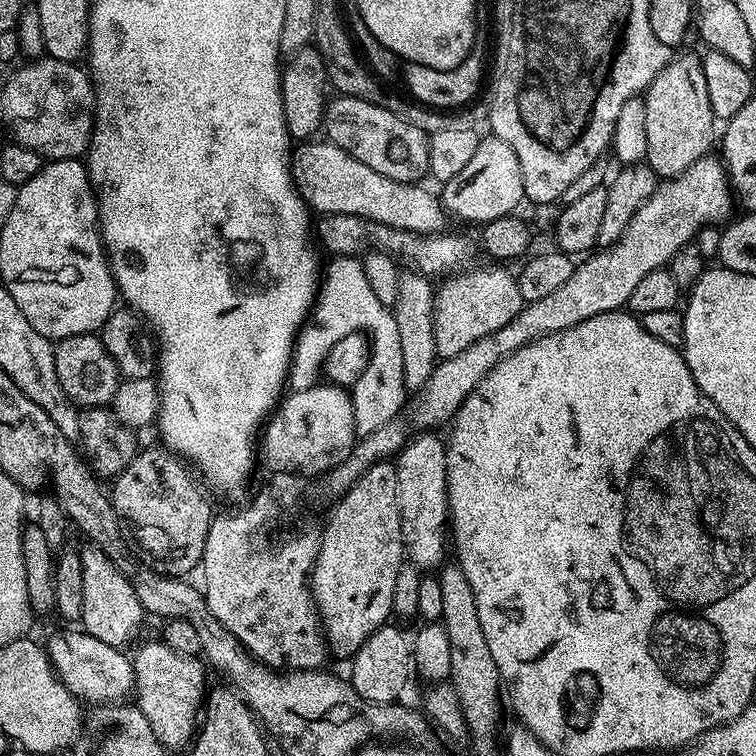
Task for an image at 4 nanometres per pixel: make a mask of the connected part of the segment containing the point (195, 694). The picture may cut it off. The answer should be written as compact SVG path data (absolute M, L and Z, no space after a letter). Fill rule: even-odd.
M162 642L146 645L134 659L135 703L142 714L146 714L154 738L158 738L164 748L187 749L193 743L198 732L196 719L200 716L200 703L204 700L204 668L203 659L182 656Z

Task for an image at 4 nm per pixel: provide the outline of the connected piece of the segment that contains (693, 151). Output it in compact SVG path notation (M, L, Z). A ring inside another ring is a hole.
M692 52L673 55L652 83L643 93L646 106L646 162L656 171L657 177L676 176L694 162L709 155L712 149L712 124L714 117L710 110L710 94L706 94L706 74L702 70L702 59Z

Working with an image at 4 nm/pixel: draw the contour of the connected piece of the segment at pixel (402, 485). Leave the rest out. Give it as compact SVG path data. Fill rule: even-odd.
M420 434L409 441L407 447L395 459L396 489L398 490L400 533L407 559L419 569L439 567L443 560L444 548L448 546L448 502L447 480L445 478L444 444L434 434Z

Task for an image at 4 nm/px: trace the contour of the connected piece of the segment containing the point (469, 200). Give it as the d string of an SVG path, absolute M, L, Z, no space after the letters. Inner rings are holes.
M485 135L478 142L478 151L469 164L454 178L443 181L442 202L449 213L469 216L472 220L487 222L494 218L511 216L519 204L525 203L522 186L522 166L518 166L518 154L502 142L502 138Z

